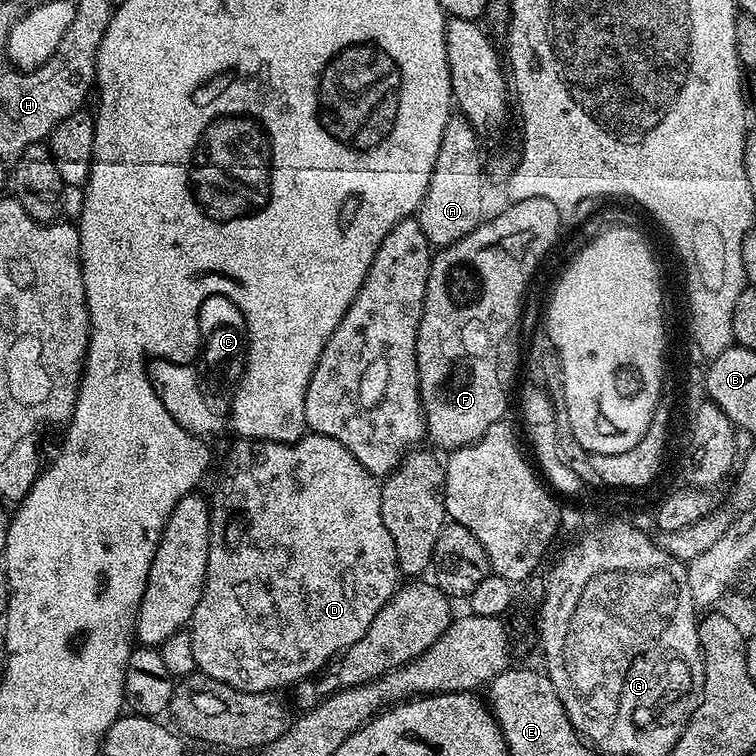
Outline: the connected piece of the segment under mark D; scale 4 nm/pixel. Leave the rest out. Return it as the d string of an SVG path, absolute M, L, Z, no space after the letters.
M305 434L292 444L280 444L277 440L240 438L228 452L220 477L216 480L216 493L210 496L210 542L208 543L208 565L204 579L204 593L198 598L198 606L192 615L190 631L194 642L194 662L197 669L210 678L224 682L236 690L246 692L272 692L280 690L283 684L292 684L311 672L316 672L332 655L342 654L374 622L374 614L386 606L386 602L396 593L398 569L394 538L382 522L382 502L380 501L381 481L364 469L362 462L334 438L315 434Z

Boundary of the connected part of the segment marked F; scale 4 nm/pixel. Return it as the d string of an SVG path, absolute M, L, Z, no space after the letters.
M526 198L525 200L513 200L507 205L509 208L504 208L496 217L491 220L491 218L485 219L482 223L476 227L473 232L466 234L466 238L462 238L458 242L454 242L450 246L439 249L432 257L432 265L430 266L430 278L426 282L426 298L424 299L424 305L422 306L422 322L418 326L418 342L416 343L416 361L418 362L418 386L420 387L420 405L424 411L424 426L426 429L427 439L433 440L440 448L448 448L447 450L455 450L457 448L465 448L467 444L472 444L475 440L480 440L482 434L486 434L486 430L490 430L490 426L494 426L494 422L505 419L506 413L504 411L508 408L508 396L504 393L504 384L500 381L500 352L502 356L502 349L504 348L504 339L506 338L506 333L508 333L508 326L512 323L513 317L517 313L517 300L520 300L521 288L524 288L524 282L528 279L529 272L532 271L533 264L536 264L537 257L540 256L542 252L545 251L548 244L557 243L555 239L556 226L557 226L557 216L554 206L554 202L550 202L547 198Z

